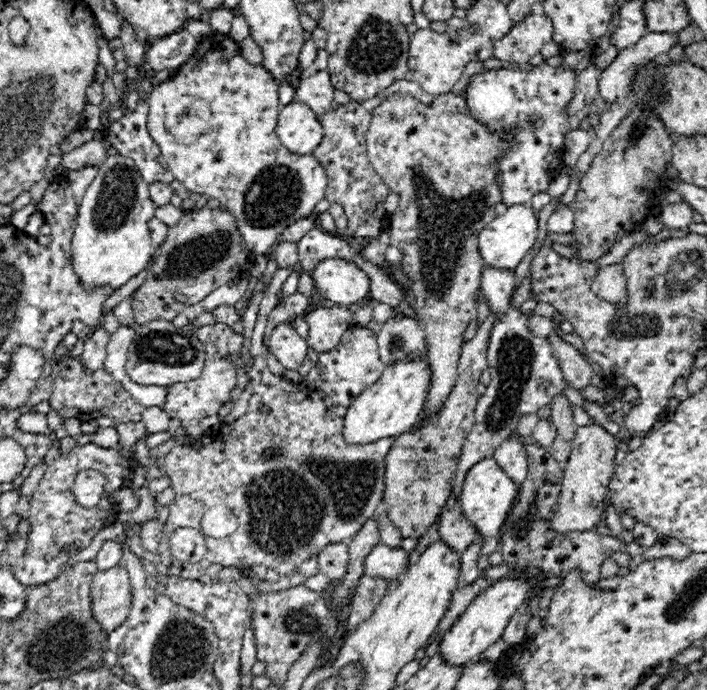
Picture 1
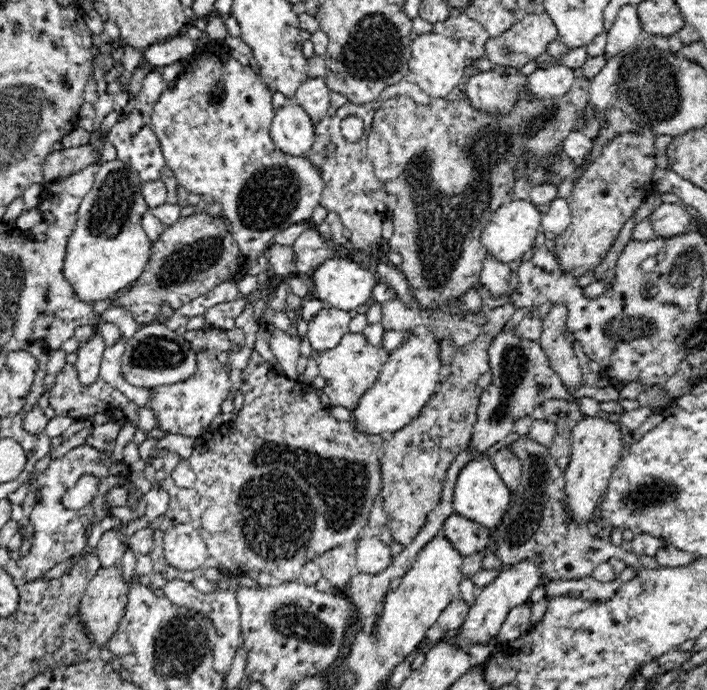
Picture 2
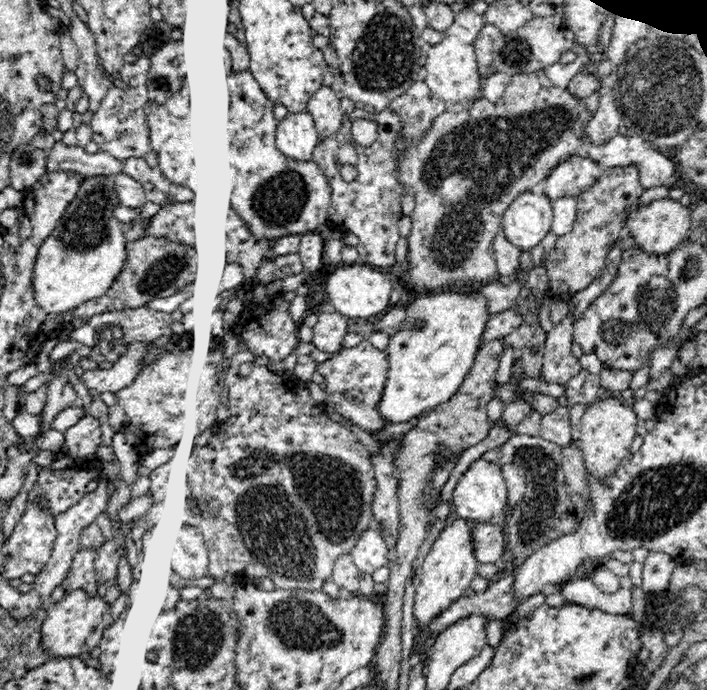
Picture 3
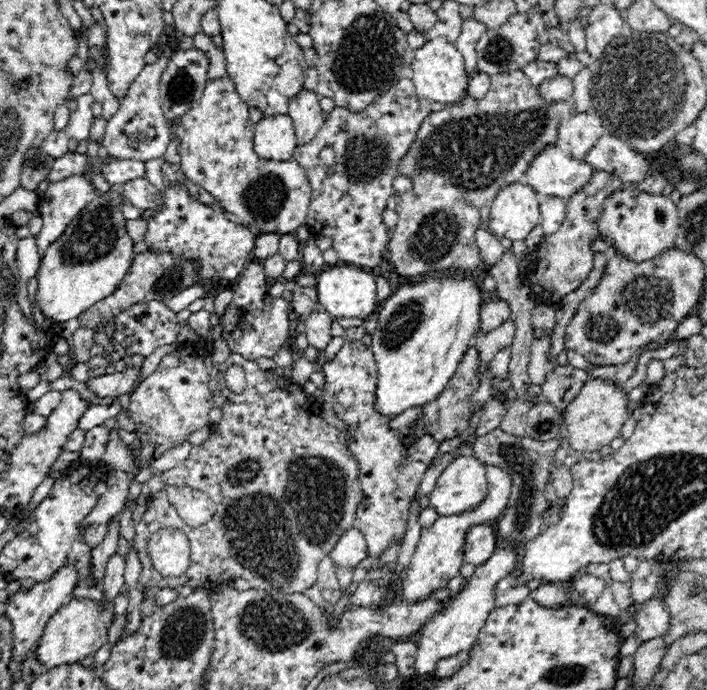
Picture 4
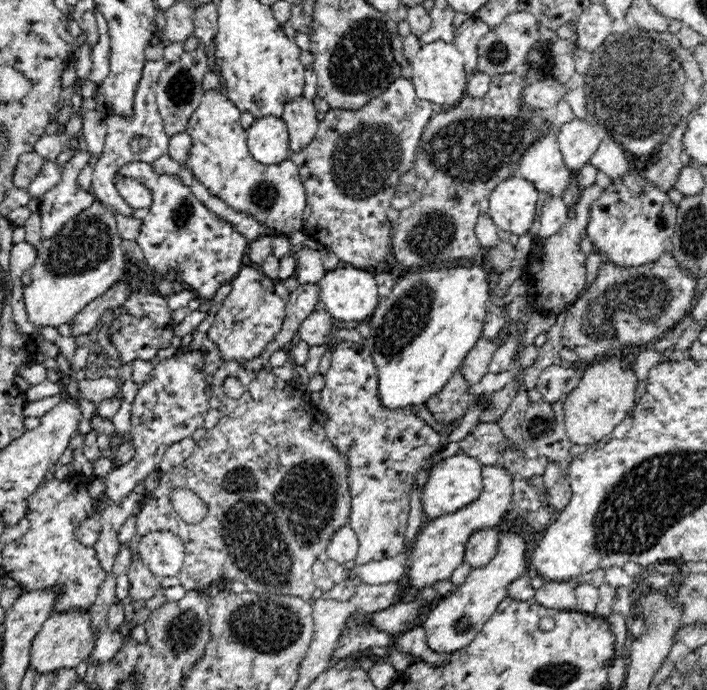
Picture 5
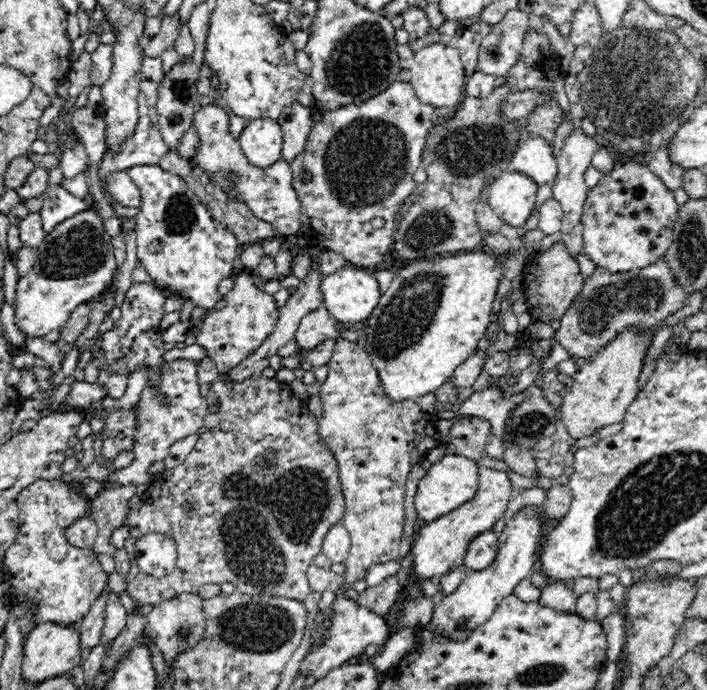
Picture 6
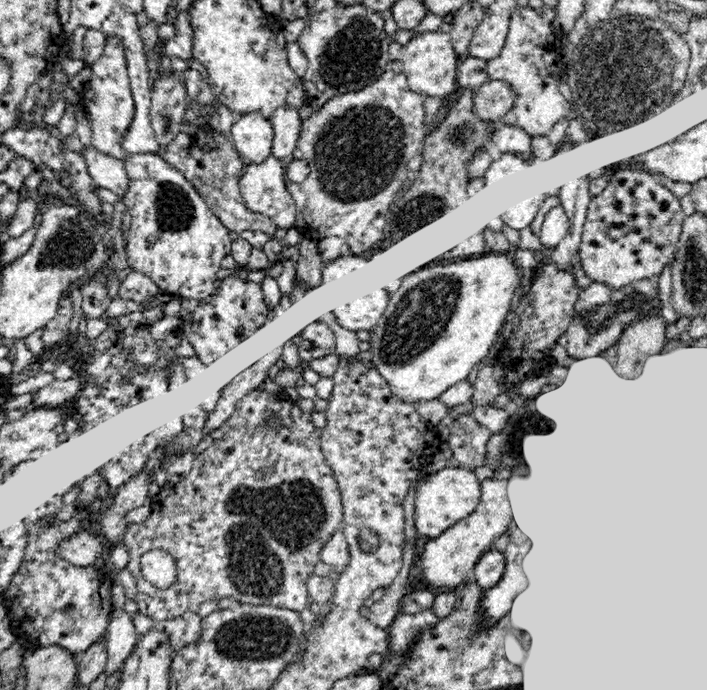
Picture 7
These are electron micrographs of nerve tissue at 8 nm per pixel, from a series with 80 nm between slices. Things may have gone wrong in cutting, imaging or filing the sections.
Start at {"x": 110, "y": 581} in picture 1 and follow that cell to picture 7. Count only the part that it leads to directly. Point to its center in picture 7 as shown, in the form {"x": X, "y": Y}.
{"x": 52, "y": 671}

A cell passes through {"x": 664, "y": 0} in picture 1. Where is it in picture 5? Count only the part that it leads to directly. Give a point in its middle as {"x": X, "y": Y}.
{"x": 642, "y": 15}

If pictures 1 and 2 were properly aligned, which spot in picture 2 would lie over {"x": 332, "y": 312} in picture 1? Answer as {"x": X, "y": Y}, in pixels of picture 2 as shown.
{"x": 332, "y": 312}

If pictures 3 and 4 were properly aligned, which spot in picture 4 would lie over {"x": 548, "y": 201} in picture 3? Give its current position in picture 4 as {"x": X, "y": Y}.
{"x": 536, "y": 199}

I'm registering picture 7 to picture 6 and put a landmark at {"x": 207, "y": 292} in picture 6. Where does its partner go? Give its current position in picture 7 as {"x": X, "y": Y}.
{"x": 202, "y": 283}

